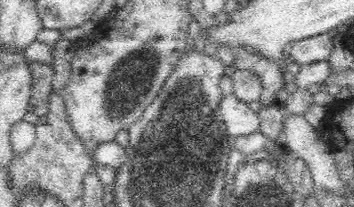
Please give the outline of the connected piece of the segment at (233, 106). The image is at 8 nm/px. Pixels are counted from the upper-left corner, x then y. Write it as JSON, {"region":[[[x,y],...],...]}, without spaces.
{"region":[[[234,94],[224,95],[218,105],[230,140],[260,129],[259,114],[240,101]]]}

